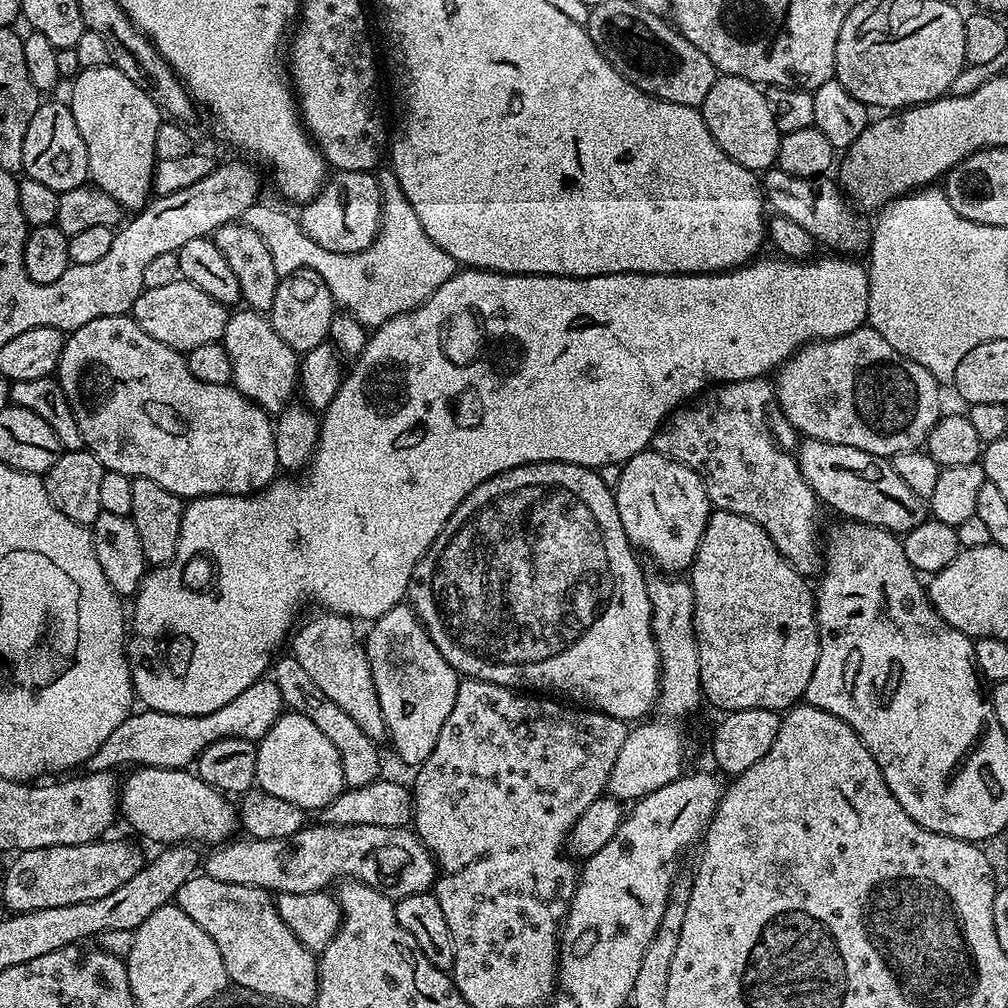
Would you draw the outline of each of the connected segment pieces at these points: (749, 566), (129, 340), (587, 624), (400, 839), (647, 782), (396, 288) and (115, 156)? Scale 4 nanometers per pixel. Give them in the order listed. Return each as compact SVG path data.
M719 510L713 511L708 517L708 525L702 534L702 542L700 549L696 551L696 558L692 561L690 569L690 583L692 585L692 593L694 594L694 618L696 619L696 645L698 646L698 662L700 663L700 690L705 701L708 700L716 708L721 708L721 713L737 712L738 710L754 710L761 708L762 710L770 710L771 712L783 713L785 710L793 707L797 702L804 700L804 691L806 686L810 686L810 678L814 674L814 666L818 662L818 654L820 653L820 627L816 625L816 598L813 589L808 589L809 581L796 571L787 558L776 549L774 542L770 542L770 534L766 534L766 530L762 530L762 526L758 526L758 522L750 522L750 518L742 518L742 514L730 514Z
M131 315L127 316L111 316L110 318L94 318L94 322L86 322L86 326L82 326L78 330L74 330L64 341L64 349L62 350L62 358L58 369L58 379L62 390L66 394L66 398L70 402L70 406L74 410L74 418L78 422L78 430L82 430L82 438L84 439L84 448L94 454L94 458L98 458L98 462L109 472L117 472L118 474L126 474L133 478L141 476L142 478L150 478L150 482L158 482L158 486L166 486L166 490L170 490L175 496L181 498L195 498L197 496L250 496L254 492L262 492L273 480L278 476L278 465L276 462L276 433L274 431L274 420L269 413L263 408L256 405L253 400L247 400L243 394L234 386L223 384L222 386L210 386L210 382L198 382L198 378L194 378L194 374L190 374L190 366L186 359L185 353L177 352L175 348L166 346L166 342L158 342L158 338L150 338L150 334L146 334L146 330L142 330L142 326L138 326L138 322L133 320Z
M566 462L523 464L482 482L482 486L475 488L461 502L458 510L454 510L450 522L446 522L430 550L418 562L406 600L438 646L438 654L442 654L442 658L446 658L446 662L450 662L452 669L461 677L490 682L513 690L527 690L532 694L551 694L573 705L625 722L640 722L658 704L660 655L656 649L656 639L652 637L652 607L648 597L646 572L640 569L635 555L637 553L622 530L622 518L618 518L613 489L602 482L599 471Z
M317 824L314 828L302 827L286 838L236 838L213 847L209 851L212 853L203 857L203 875L218 882L265 888L270 894L322 892L337 882L350 879L378 889L391 896L393 901L427 892L435 885L438 875L436 861L415 831L386 826Z
M664 718L655 719L629 727L626 742L622 742L622 751L614 762L612 777L608 779L607 791L611 799L638 801L646 794L654 794L654 790L662 790L662 786L680 779L685 771L684 732L676 725L679 723Z
M384 170L384 173L379 173L378 179L380 182L380 233L376 235L374 243L362 252L334 254L330 250L322 250L315 246L300 248L299 242L296 241L296 236L298 237L297 217L287 216L282 209L271 208L264 202L257 202L254 206L250 206L242 217L242 223L250 230L254 230L254 234L258 234L262 242L266 242L270 250L270 258L274 262L274 270L280 277L289 276L303 268L314 270L314 274L318 274L318 278L326 282L333 301L339 307L341 304L344 307L341 309L347 315L355 318L368 330L378 329L386 322L390 322L390 318L401 316L404 312L412 312L420 304L426 303L430 296L458 271L456 260L450 258L446 250L430 242L426 230L422 230L422 222L418 222L418 214L414 214L414 206L406 202L406 194L402 194L402 186L398 186L398 178L395 174L390 170Z
M115 66L106 68L86 68L71 81L72 100L70 107L74 114L74 122L78 122L78 130L82 134L82 142L86 142L88 155L88 175L91 183L106 190L110 198L120 203L121 209L139 210L149 203L152 191L152 173L156 171L156 151L154 150L154 134L158 134L158 126L162 122L162 113L139 84L130 82L126 74Z

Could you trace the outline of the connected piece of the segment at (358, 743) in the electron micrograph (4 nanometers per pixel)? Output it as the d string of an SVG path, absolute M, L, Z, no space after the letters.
M291 654L281 655L271 665L270 678L278 686L285 705L291 711L310 718L310 722L314 722L314 726L318 726L318 730L322 730L322 734L326 734L326 738L334 742L334 750L338 750L338 758L342 758L342 774L348 788L361 788L381 779L377 741L366 738L366 734L362 734L362 730L358 727L358 722L354 722L354 718L346 714L346 710L334 706L334 702L330 702L330 698L326 698L326 694L318 690L318 685L310 678L310 674L306 674L306 670L298 666L298 662Z

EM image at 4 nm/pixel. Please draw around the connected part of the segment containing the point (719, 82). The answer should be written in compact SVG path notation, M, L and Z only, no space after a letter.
M717 75L710 94L706 94L702 105L704 121L718 146L734 162L746 166L757 174L773 167L778 158L782 133L774 126L774 117L770 115L770 105L764 97L764 88L751 84L737 76Z

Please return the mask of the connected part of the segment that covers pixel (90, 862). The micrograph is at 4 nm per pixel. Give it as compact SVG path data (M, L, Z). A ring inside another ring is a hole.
M101 838L78 846L46 846L19 853L4 876L4 904L9 913L46 910L47 907L73 906L103 898L125 885L146 863L132 844Z

